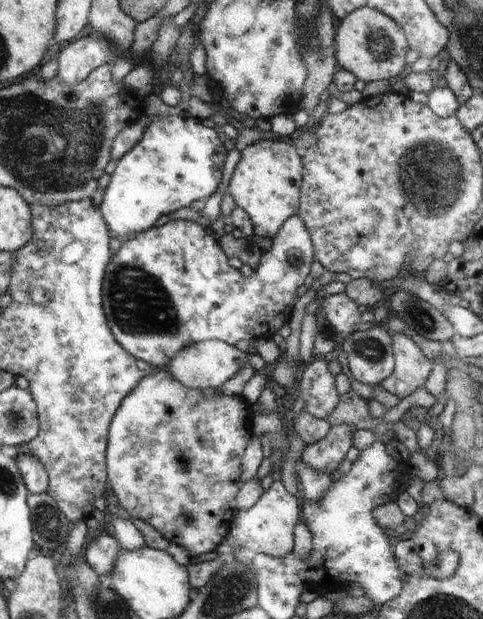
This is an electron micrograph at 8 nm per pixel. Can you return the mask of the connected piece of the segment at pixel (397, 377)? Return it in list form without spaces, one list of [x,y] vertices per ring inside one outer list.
[[[390,331],[390,338],[393,340],[394,373],[379,386],[381,385],[387,392],[399,397],[399,399],[405,399],[425,385],[426,379],[432,372],[432,362],[423,355],[411,337]]]

